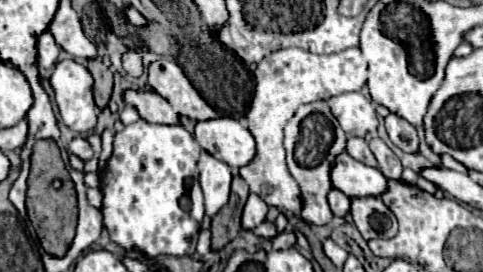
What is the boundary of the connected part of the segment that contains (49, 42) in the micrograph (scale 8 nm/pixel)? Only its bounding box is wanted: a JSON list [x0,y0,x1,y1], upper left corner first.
[38,31,60,71]

